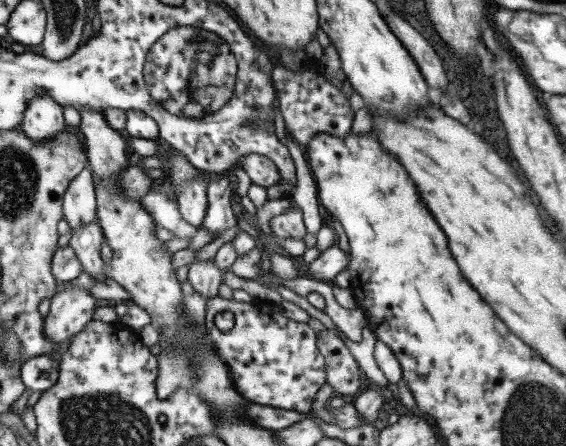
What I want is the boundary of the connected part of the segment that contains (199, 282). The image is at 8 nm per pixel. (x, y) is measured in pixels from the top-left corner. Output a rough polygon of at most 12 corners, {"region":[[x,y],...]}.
{"region":[[213,258],[191,263],[186,281],[208,299],[217,295],[224,273]]}

